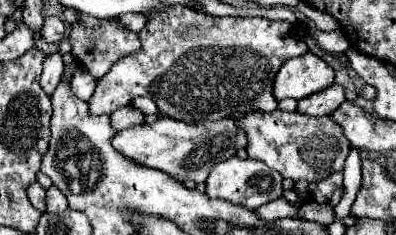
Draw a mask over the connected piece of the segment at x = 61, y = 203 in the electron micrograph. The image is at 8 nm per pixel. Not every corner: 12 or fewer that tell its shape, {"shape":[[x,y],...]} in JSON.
{"shape":[[59,188],[47,190],[47,214],[63,214],[69,204]]}

